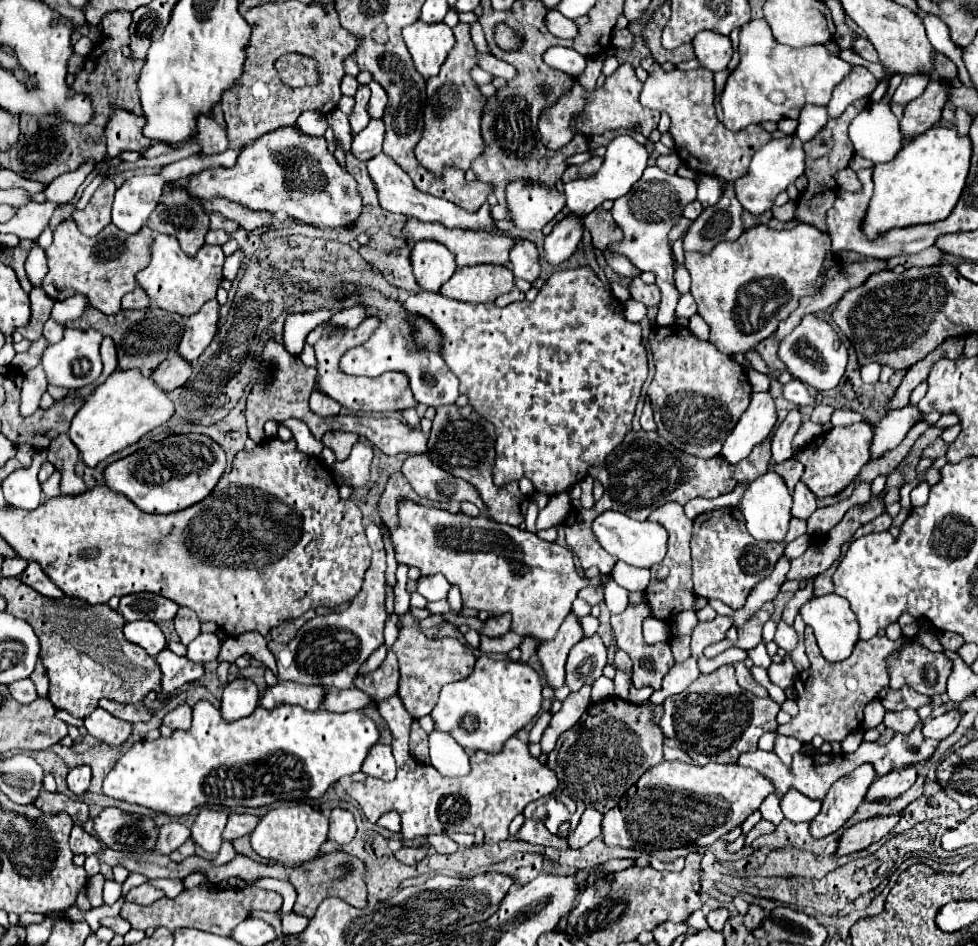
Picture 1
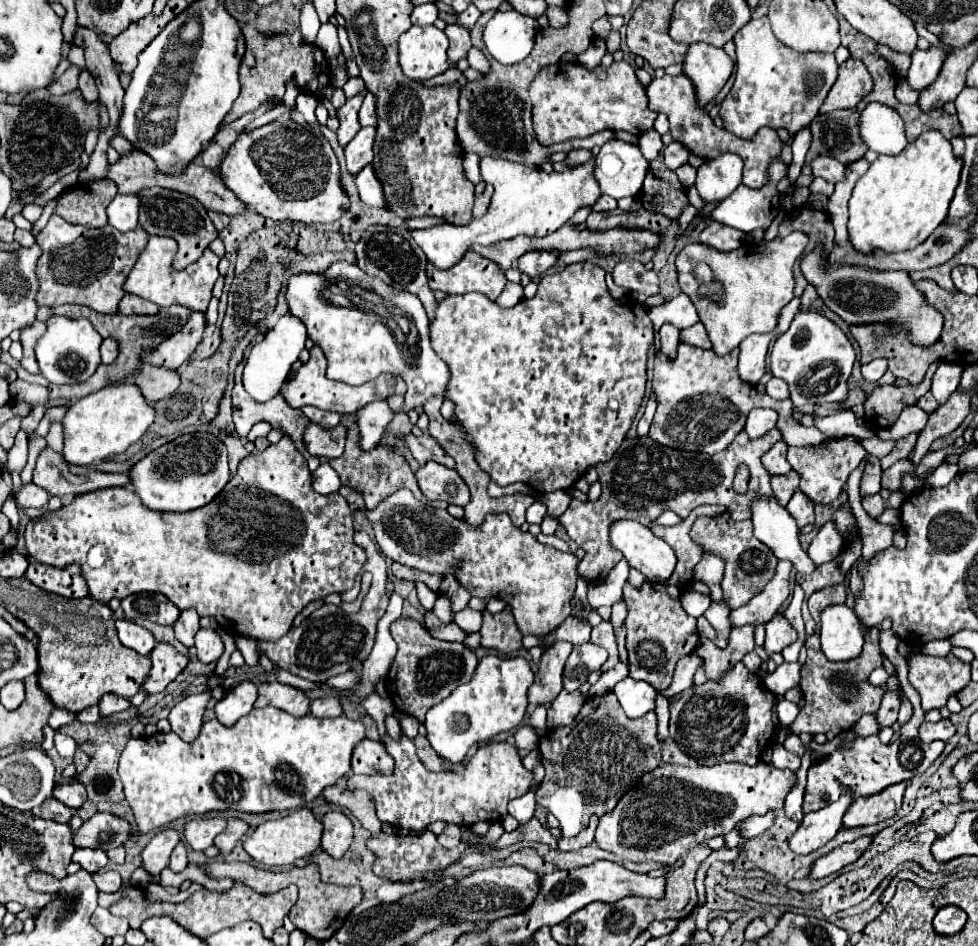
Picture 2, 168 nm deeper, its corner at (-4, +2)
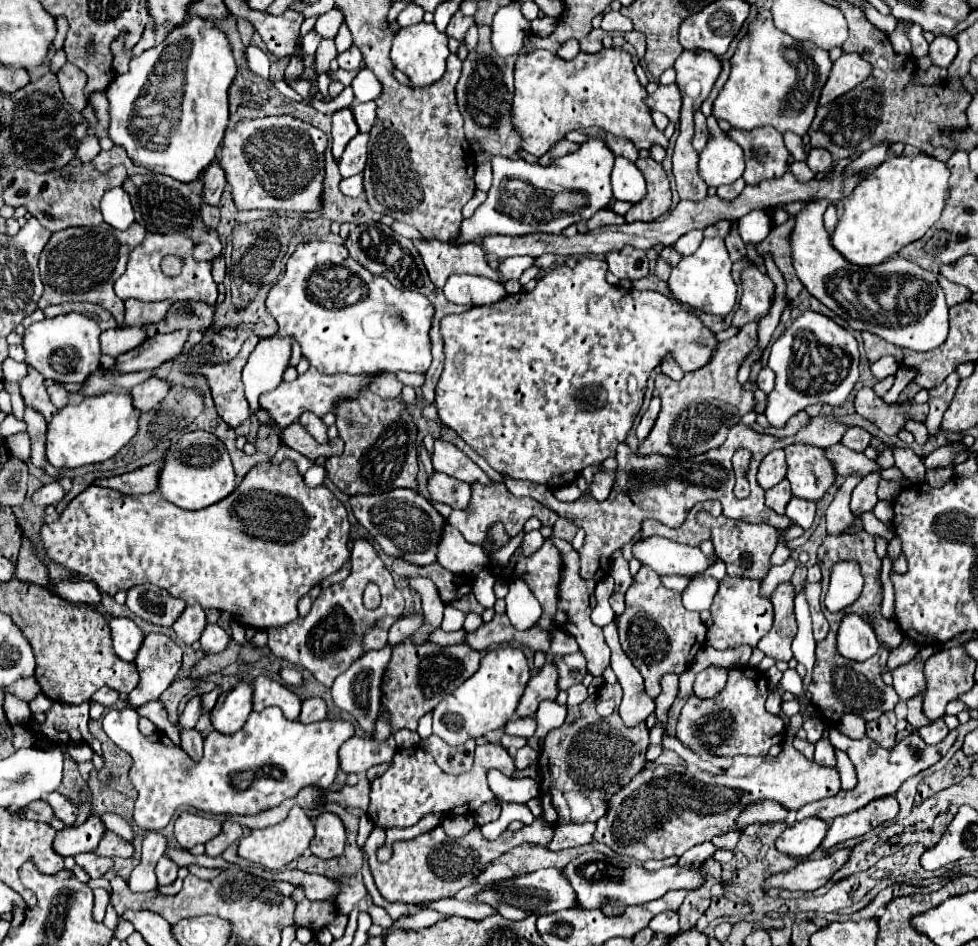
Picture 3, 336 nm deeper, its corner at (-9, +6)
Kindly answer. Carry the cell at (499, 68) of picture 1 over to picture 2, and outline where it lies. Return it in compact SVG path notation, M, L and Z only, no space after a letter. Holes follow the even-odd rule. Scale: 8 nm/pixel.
M470 48L470 52L468 52L468 62L470 62L470 66L472 68L476 68L476 70L480 70L480 72L488 72L490 70L490 62L488 62L488 58L482 54L482 50L478 50L478 48Z

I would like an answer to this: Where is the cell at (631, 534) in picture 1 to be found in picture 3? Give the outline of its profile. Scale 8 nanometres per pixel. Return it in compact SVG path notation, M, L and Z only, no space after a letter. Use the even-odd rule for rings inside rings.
M659 536L637 540L633 556L641 564L651 566L657 574L677 574L687 578L705 572L717 560L715 556L705 556L699 548L677 544Z

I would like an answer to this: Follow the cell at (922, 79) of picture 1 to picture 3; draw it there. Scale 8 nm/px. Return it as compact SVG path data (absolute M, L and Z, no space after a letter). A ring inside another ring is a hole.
M937 36L929 44L929 54L933 58L933 64L947 68L953 62L953 58L957 56L957 42L949 36Z

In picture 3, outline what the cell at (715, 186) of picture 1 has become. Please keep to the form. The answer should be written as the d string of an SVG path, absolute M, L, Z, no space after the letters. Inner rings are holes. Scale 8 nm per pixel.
M713 116L707 118L707 128L711 138L699 152L699 176L707 182L707 186L717 188L731 184L743 176L743 150L727 136L727 132L717 126L717 120Z

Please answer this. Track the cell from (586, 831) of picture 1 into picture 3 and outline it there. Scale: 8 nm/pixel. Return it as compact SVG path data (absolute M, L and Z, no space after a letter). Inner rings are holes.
M593 822L563 824L563 826L555 826L553 832L555 832L555 836L553 836L551 844L549 844L549 850L557 852L557 850L565 850L565 848L591 844L593 842L593 832L595 832L595 824Z

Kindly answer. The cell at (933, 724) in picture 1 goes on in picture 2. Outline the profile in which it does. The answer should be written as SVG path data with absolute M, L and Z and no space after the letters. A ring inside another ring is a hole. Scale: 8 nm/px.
M942 718L940 722L924 722L920 726L920 740L922 742L934 742L934 740L948 740L956 734L954 724L948 718Z

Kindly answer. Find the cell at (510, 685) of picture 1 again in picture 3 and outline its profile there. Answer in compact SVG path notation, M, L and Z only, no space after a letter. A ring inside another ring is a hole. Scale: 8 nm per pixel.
M497 648L485 652L479 670L467 678L451 696L443 698L433 710L433 734L451 746L465 744L467 738L479 738L491 730L503 728L513 716L519 698L529 680L529 664L519 648Z

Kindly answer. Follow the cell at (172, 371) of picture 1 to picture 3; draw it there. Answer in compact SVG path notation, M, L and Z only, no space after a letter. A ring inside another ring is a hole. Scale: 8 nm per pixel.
M155 376L155 378L149 378L147 382L131 388L131 398L139 412L149 412L167 396L167 392L169 392L169 384Z

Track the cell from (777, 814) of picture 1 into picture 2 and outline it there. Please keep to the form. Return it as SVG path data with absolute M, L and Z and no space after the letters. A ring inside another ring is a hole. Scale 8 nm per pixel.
M768 812L768 814L764 814L764 816L754 816L754 818L750 818L748 822L740 824L742 838L756 838L760 832L766 832L766 830L772 826L774 818L776 818L774 812Z

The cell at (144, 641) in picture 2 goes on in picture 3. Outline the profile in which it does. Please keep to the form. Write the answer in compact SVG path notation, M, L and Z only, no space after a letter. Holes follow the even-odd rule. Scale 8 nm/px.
M111 618L109 630L117 658L125 662L133 662L135 650L139 650L139 642L143 642L143 632L129 618Z

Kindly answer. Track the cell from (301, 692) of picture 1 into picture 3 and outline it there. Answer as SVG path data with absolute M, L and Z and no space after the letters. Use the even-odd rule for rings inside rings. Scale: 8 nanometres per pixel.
M257 676L253 680L253 710L259 712L267 706L277 706L281 708L285 718L297 720L301 710L301 700L279 682L267 676Z

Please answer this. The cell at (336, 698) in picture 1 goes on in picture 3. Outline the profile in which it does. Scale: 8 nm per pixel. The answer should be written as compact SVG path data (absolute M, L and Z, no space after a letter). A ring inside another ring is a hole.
M309 698L309 700L305 700L303 706L301 706L299 722L303 722L303 724L311 724L311 722L325 720L325 716L327 716L325 702L323 702L321 698Z

